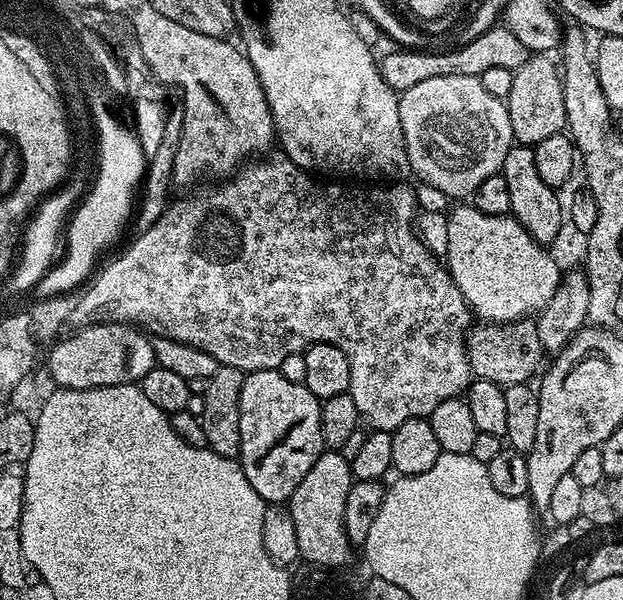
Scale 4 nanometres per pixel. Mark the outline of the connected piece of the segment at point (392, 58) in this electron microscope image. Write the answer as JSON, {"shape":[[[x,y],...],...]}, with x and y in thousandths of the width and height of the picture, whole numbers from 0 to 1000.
{"shape":[[[798,38],[778,57],[758,63],[754,70],[740,73],[737,78],[721,80],[721,88],[681,88],[679,80],[650,82],[637,80],[634,85],[615,90],[608,97],[610,123],[626,145],[637,152],[647,152],[665,145],[665,138],[677,138],[682,132],[697,132],[703,125],[754,125],[756,128],[770,128],[774,118],[787,112],[812,112],[827,117],[838,112],[851,93],[849,85],[838,75],[822,53],[815,50],[814,42]]]}

